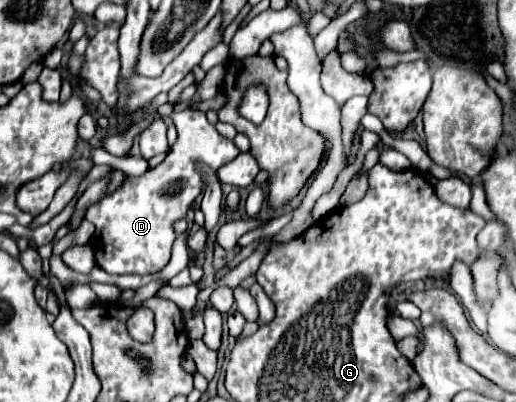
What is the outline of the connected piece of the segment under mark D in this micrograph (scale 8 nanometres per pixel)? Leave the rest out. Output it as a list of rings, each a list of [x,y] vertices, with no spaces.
[[[170,104],[158,106],[156,112],[162,118],[172,120],[178,130],[178,138],[168,156],[158,166],[148,168],[142,176],[126,178],[114,194],[90,208],[90,222],[96,226],[90,240],[96,264],[110,274],[154,274],[162,270],[170,260],[170,248],[176,240],[172,222],[186,216],[190,202],[200,196],[206,186],[206,178],[202,178],[204,174],[198,164],[202,162],[216,172],[222,164],[232,162],[240,154],[238,146],[218,134],[204,112],[174,112]]]

